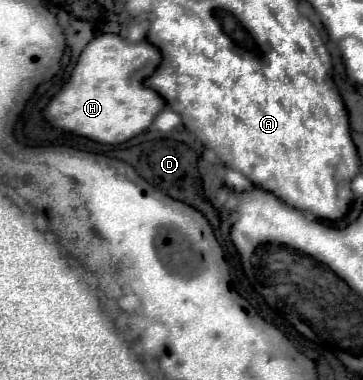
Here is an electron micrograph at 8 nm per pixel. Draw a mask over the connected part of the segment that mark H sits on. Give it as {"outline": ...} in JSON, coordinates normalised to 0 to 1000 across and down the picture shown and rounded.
{"outline":[[[270,92],[231,124],[187,213],[116,287],[116,318],[132,334],[226,355],[270,376],[342,376],[408,339],[457,276],[424,234],[391,224],[391,208],[408,203],[435,166],[441,134],[408,108],[347,113],[325,92]]]}

